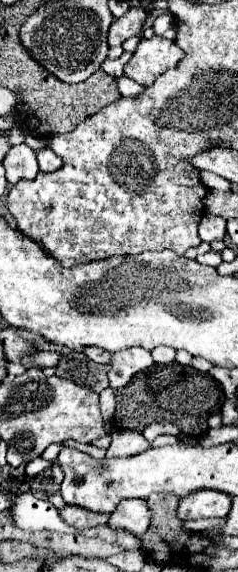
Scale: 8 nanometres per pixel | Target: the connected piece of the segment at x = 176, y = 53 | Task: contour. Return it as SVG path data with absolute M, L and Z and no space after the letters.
M157 35L153 39L141 39L131 61L125 65L125 75L145 87L153 85L153 81L167 69L175 67L183 55L185 53L169 39Z

